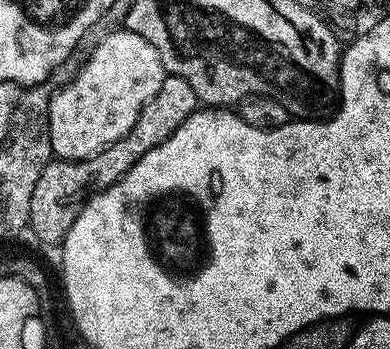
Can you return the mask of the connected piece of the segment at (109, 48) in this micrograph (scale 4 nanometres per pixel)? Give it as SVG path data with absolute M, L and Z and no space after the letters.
M125 28L103 35L77 74L50 101L50 153L55 159L83 162L116 144L136 124L144 104L162 90L168 76L160 52L144 36Z

